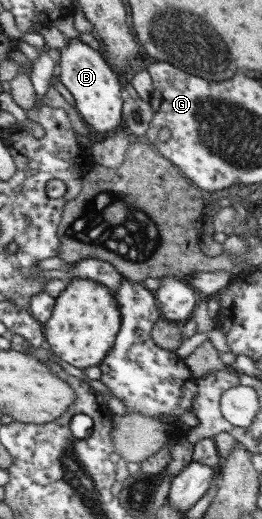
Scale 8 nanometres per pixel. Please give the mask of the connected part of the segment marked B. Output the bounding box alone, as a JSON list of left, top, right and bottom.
[59,36,123,137]

